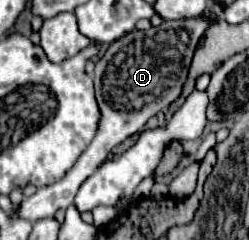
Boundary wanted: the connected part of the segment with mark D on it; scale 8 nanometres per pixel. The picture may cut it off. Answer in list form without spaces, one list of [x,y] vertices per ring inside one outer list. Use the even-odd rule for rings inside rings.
[[[201,18],[167,20],[161,26],[151,28],[147,32],[133,30],[107,48],[103,58],[97,60],[93,74],[95,98],[101,110],[95,138],[61,180],[39,188],[29,198],[23,198],[17,214],[19,218],[35,222],[51,216],[53,214],[51,206],[69,206],[77,190],[81,188],[81,182],[85,182],[85,178],[89,178],[89,174],[93,174],[93,170],[97,170],[97,166],[101,166],[101,162],[107,160],[109,152],[117,144],[121,144],[133,134],[139,134],[151,116],[165,112],[169,104],[177,100],[185,84],[195,46],[203,36],[203,32],[207,30],[207,26],[209,24]],[[139,104],[143,104],[141,110]]]

